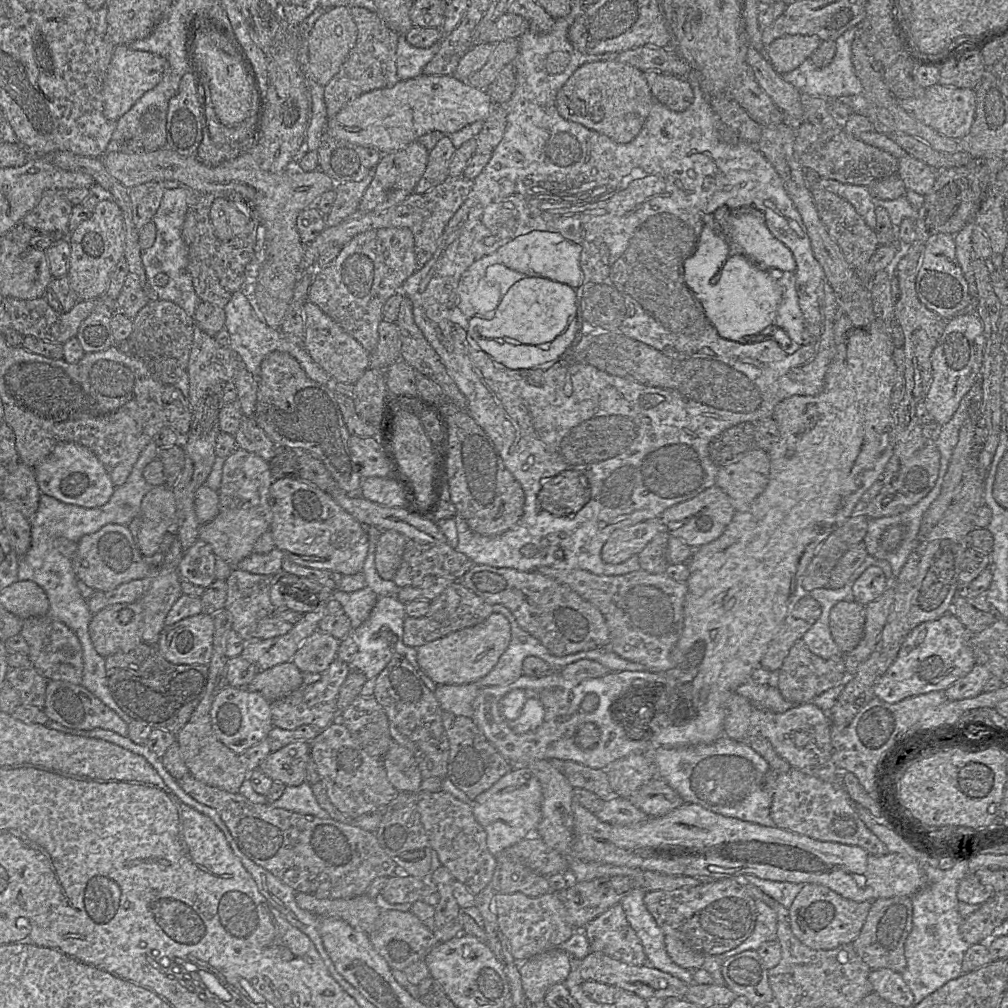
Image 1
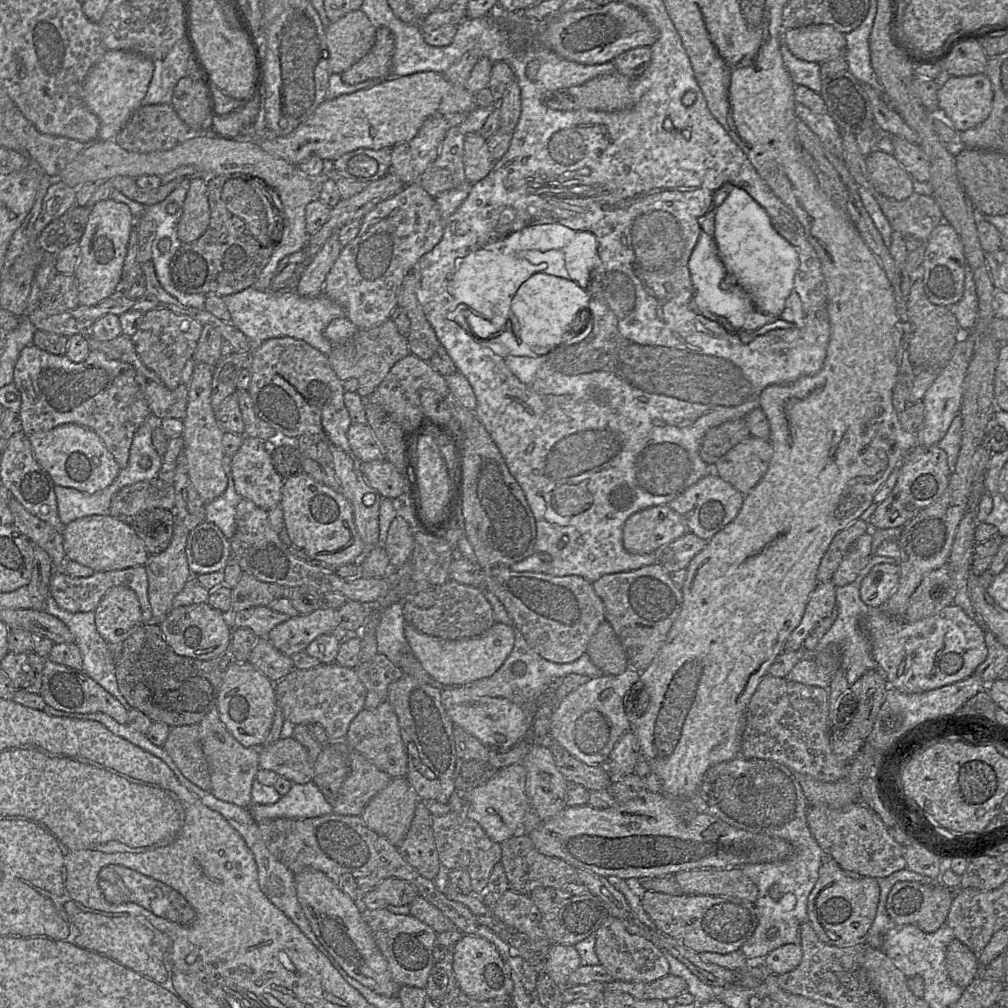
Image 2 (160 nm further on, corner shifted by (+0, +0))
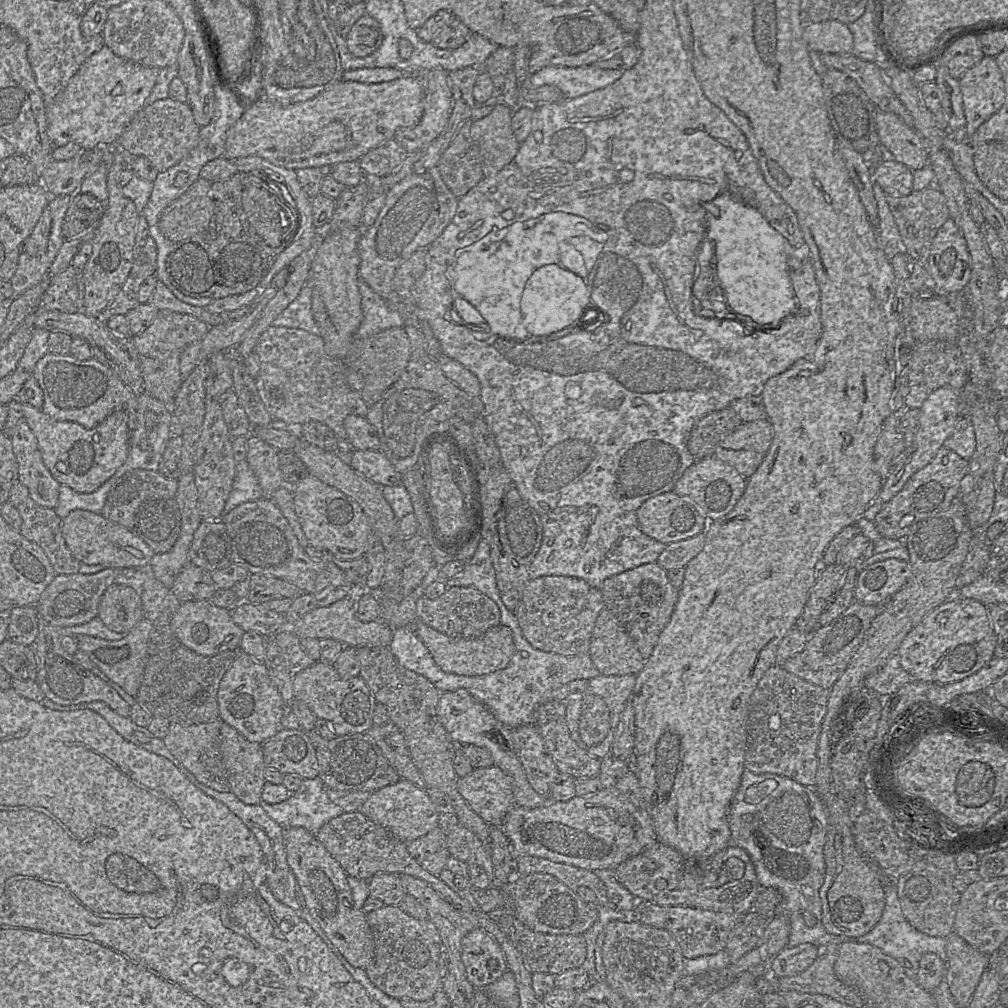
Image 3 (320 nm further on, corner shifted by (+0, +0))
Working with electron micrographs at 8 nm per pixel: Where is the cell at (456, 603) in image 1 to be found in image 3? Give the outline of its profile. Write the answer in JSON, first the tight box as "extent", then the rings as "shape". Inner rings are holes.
{"extent":[416,586,500,639],"shape":[[[452,586],[436,599],[424,595],[416,600],[418,620],[450,637],[473,639],[500,624],[497,604],[488,596],[472,587]]]}

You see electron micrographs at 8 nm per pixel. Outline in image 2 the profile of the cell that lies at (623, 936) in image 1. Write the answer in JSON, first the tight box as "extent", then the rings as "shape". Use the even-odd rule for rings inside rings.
{"extent":[594,915,670,982],"shape":[[[609,915],[594,935],[599,962],[614,980],[653,982],[669,975],[670,966],[662,950],[642,936],[630,933],[618,918]]]}

